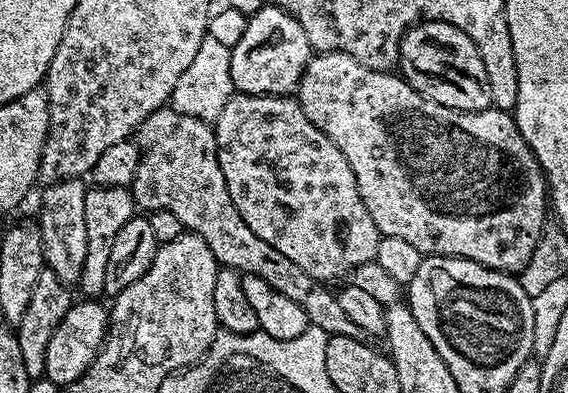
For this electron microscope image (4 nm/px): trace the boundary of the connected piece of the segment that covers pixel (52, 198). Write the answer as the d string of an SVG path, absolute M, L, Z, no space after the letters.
M60 179L46 186L43 198L39 201L39 234L43 240L43 260L46 268L51 269L57 279L67 286L74 286L81 279L81 267L85 267L85 195L86 184L79 179Z

